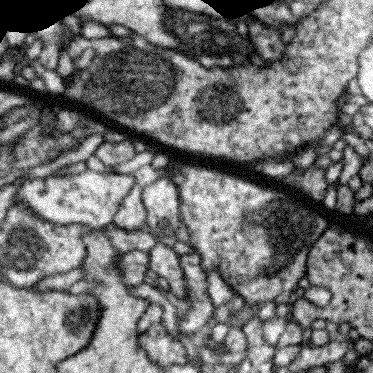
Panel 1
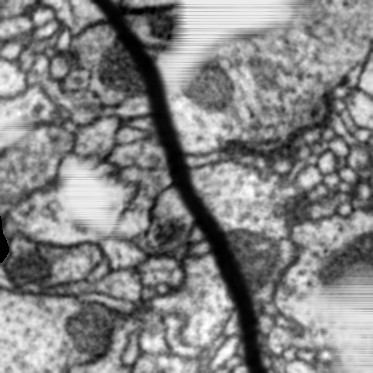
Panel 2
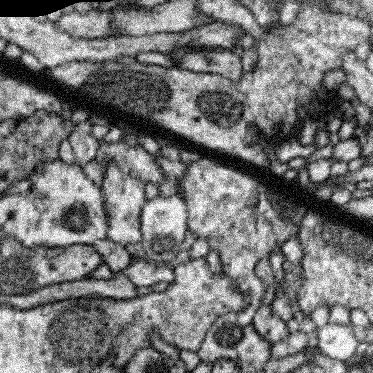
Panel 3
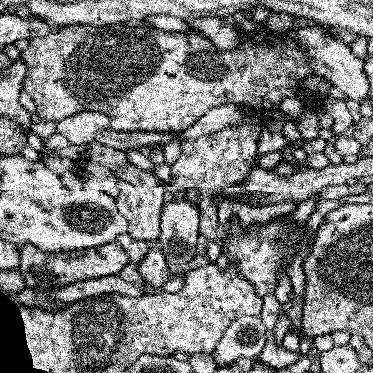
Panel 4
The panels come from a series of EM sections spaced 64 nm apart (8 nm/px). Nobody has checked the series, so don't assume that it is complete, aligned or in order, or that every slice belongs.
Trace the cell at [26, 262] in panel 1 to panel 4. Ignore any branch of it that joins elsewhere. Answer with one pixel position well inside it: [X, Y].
[40, 269]

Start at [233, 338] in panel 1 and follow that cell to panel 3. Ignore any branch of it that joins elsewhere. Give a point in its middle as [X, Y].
[225, 369]

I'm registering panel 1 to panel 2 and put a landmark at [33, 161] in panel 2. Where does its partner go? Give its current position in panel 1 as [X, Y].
[32, 142]

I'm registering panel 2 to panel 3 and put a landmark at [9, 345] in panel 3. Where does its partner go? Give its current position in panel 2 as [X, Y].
[29, 331]

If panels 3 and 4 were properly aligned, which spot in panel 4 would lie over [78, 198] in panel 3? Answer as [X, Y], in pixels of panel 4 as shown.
[91, 202]

